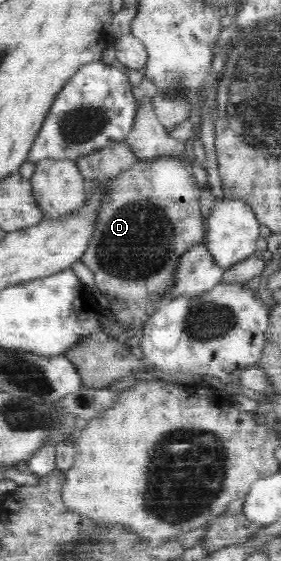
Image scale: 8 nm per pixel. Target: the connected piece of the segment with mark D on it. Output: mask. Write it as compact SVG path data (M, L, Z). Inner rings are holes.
M181 154L152 161L138 159L127 171L110 179L109 184L110 191L102 200L101 210L98 210L94 234L80 261L94 273L94 286L112 301L110 311L116 320L133 330L142 328L150 313L167 300L180 255L205 242L206 220L200 213L201 190L193 177L192 165Z

